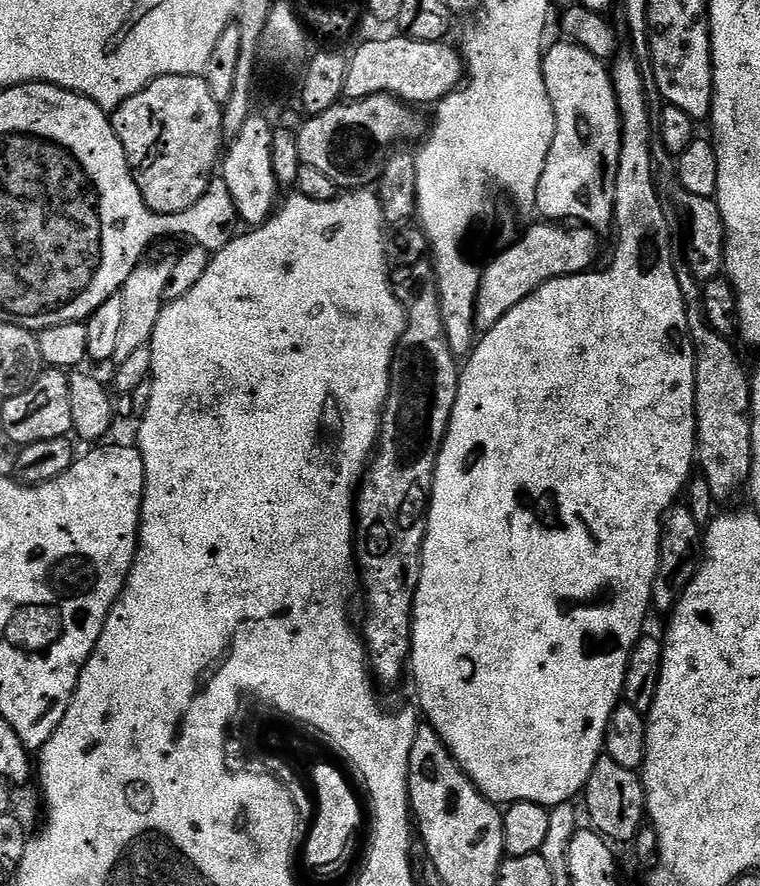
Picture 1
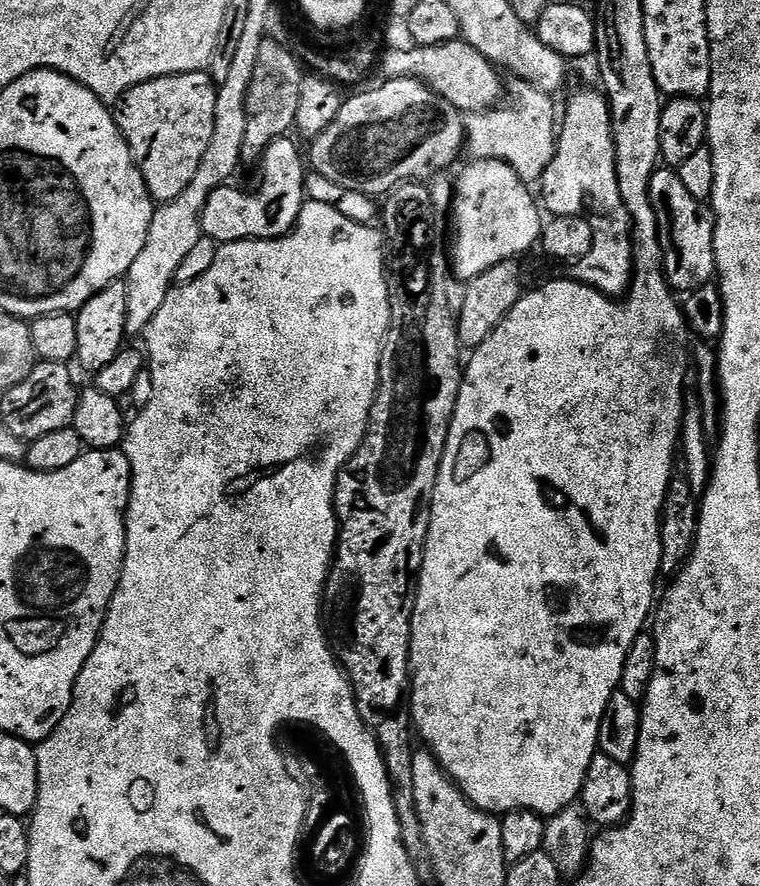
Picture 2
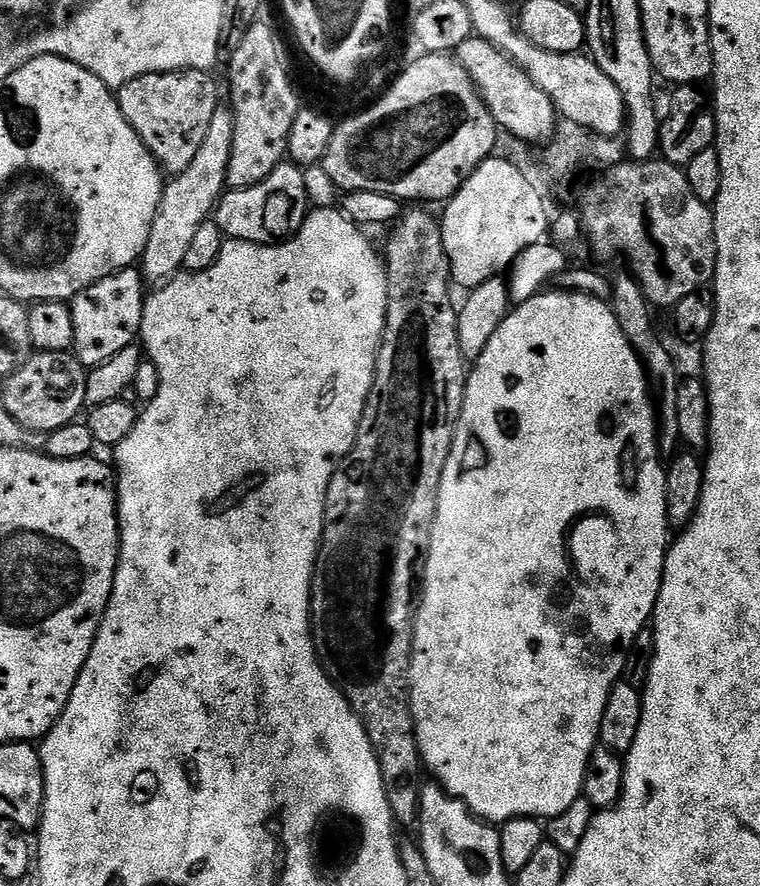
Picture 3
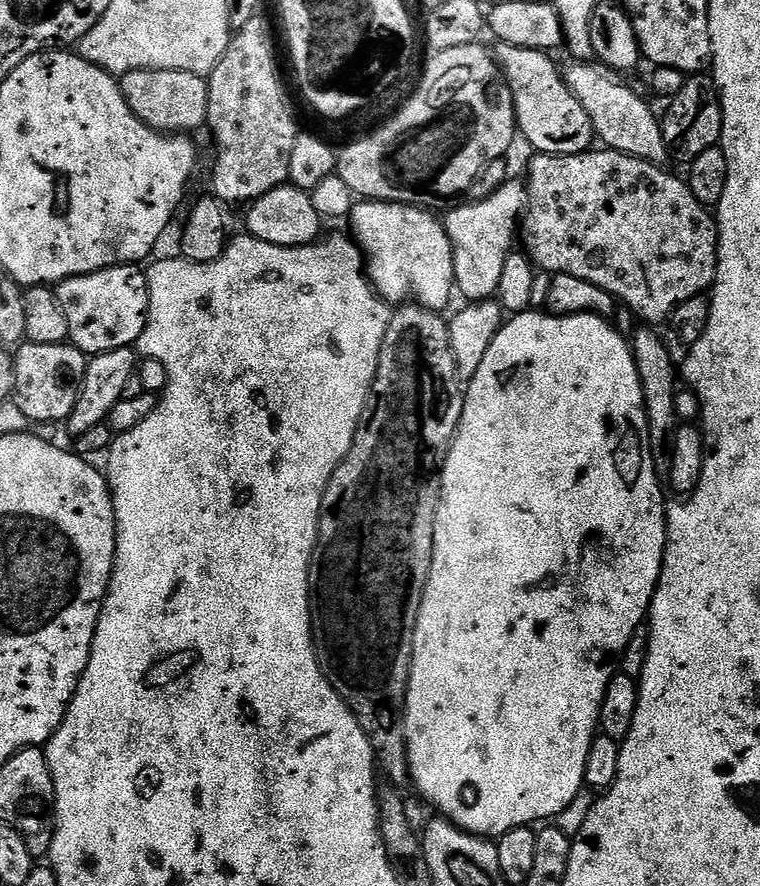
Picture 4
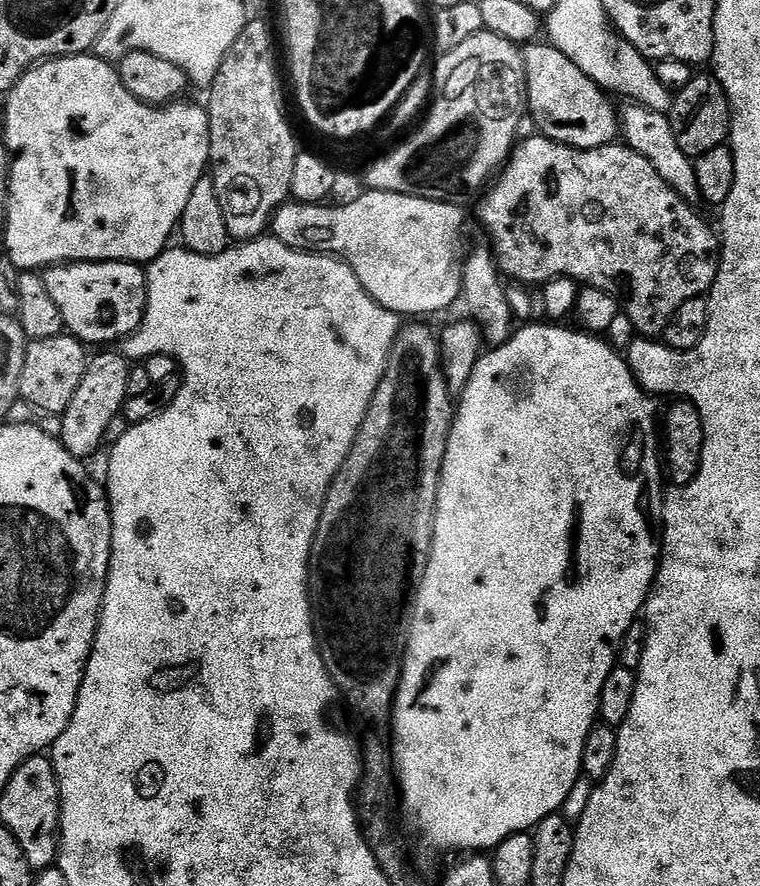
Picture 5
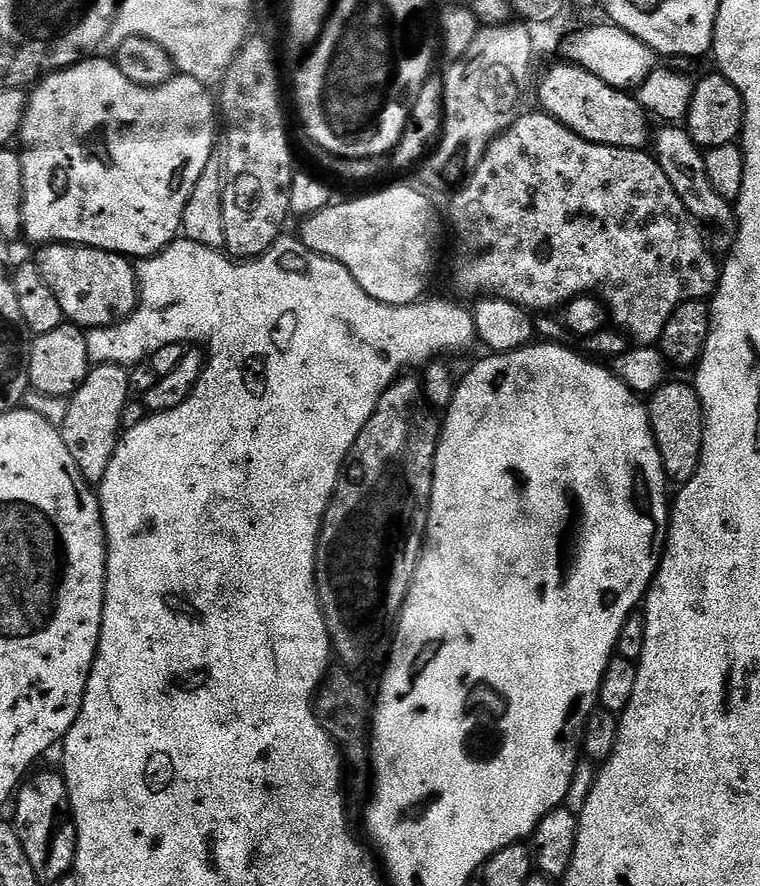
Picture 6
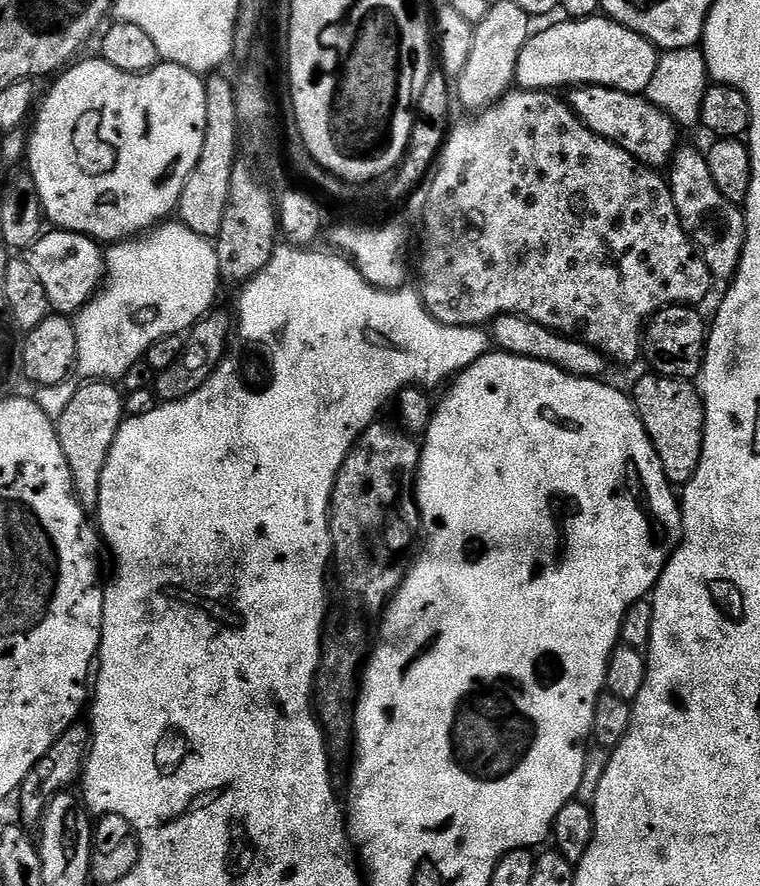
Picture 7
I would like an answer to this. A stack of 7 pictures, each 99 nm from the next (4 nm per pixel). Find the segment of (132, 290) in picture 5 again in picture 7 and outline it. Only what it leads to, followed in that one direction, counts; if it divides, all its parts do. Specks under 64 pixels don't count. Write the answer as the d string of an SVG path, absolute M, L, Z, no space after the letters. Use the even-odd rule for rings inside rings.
M45 231L34 246L26 249L22 259L28 263L30 270L34 270L38 282L42 282L42 287L46 289L52 312L69 318L75 317L92 301L106 279L105 249L91 236L80 232Z

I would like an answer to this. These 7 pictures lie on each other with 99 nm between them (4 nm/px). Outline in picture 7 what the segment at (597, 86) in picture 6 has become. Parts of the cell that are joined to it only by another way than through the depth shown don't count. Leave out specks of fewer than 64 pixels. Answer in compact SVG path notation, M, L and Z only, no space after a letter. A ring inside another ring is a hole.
M573 87L568 94L568 107L594 134L626 150L626 154L630 154L640 164L647 164L657 170L667 169L671 165L672 155L678 147L678 125L643 95L602 87Z

